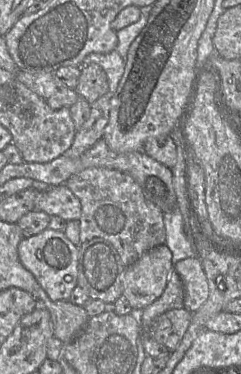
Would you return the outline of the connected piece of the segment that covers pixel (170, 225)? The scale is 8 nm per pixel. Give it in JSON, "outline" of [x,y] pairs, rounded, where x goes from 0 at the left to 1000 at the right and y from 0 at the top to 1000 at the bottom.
{"outline":[[[739,556],[676,572],[680,607],[685,607],[685,655],[714,674],[714,725],[722,709],[759,693],[813,687],[813,668],[768,620],[755,572]]]}

